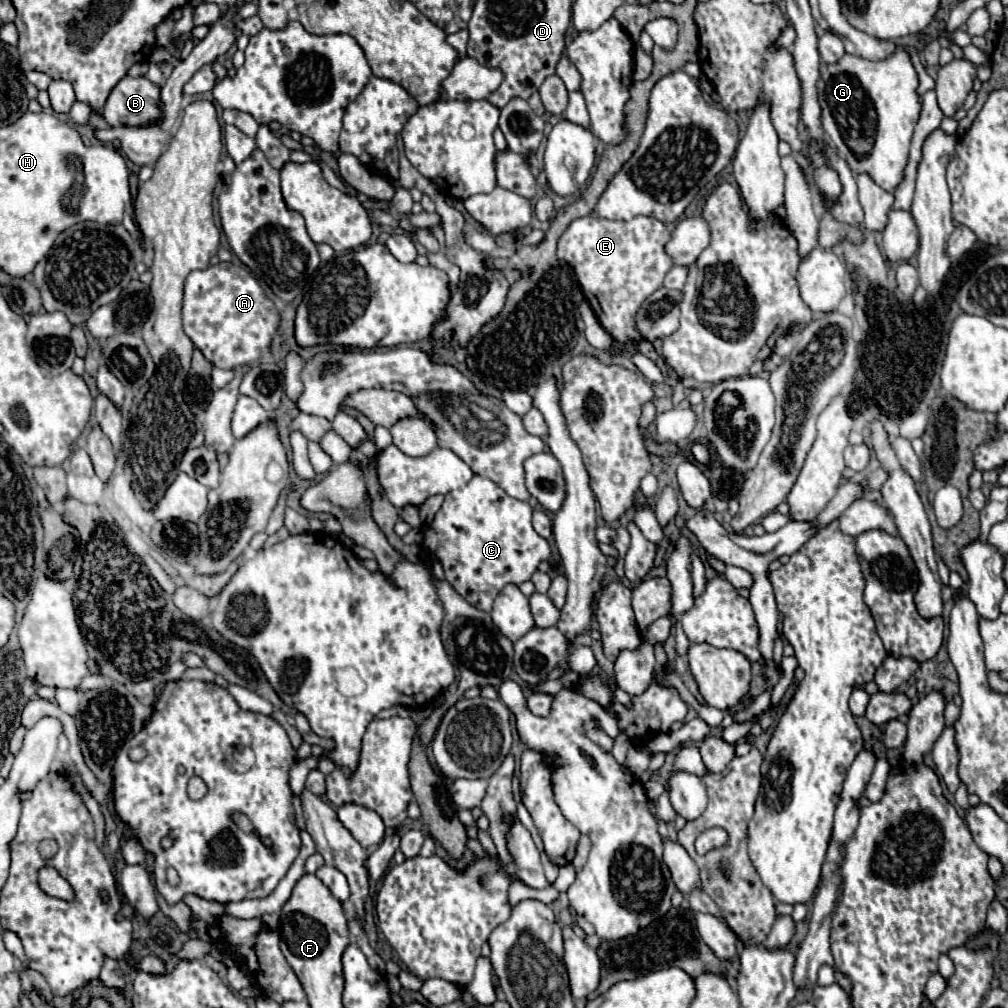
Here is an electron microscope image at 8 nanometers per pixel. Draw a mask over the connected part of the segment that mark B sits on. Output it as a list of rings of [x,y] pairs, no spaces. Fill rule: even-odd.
[[[124,77],[110,93],[104,109],[102,109],[102,117],[106,119],[108,125],[112,127],[120,127],[120,125],[152,125],[152,121],[160,121],[160,87],[154,85],[152,81],[148,81],[146,77]]]

